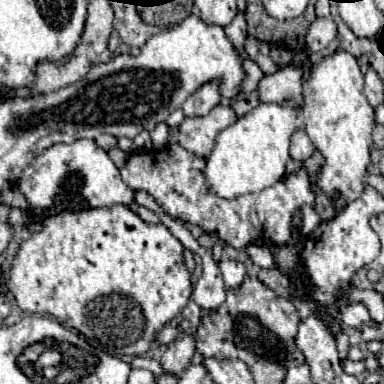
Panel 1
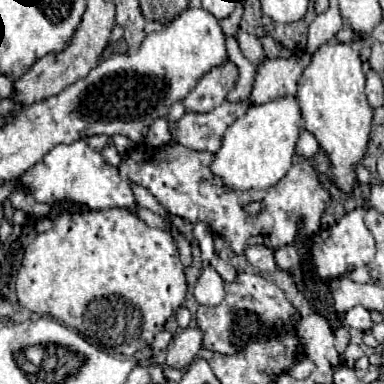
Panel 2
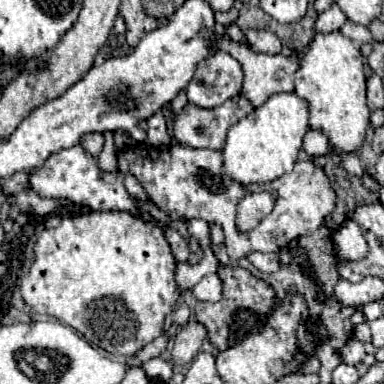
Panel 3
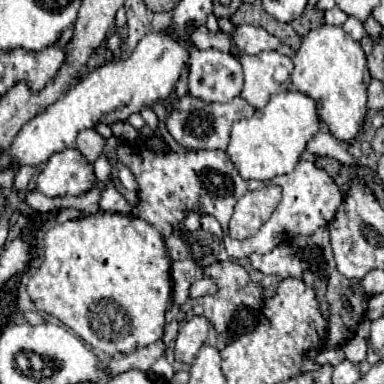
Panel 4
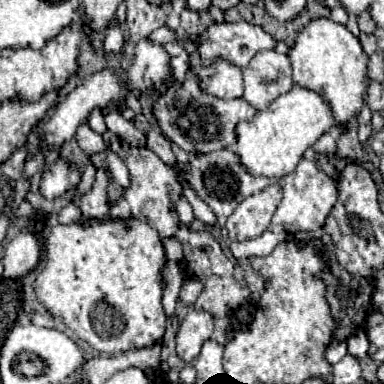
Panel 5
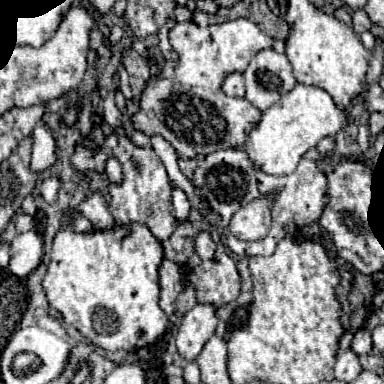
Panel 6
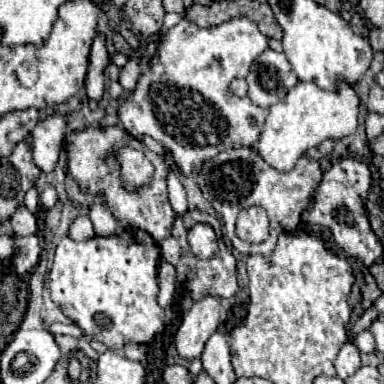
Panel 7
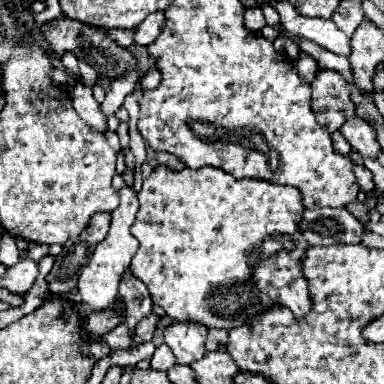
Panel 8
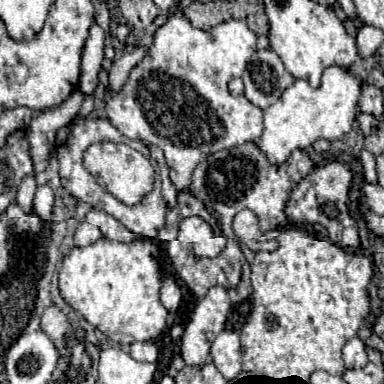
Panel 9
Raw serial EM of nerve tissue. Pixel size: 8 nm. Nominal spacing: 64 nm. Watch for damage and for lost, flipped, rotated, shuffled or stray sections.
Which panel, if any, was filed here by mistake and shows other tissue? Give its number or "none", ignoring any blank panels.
8

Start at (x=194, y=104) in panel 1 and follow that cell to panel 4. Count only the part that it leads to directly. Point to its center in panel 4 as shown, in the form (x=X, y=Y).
(x=215, y=77)

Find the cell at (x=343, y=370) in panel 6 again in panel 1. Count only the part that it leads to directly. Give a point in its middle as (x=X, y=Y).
(x=346, y=383)

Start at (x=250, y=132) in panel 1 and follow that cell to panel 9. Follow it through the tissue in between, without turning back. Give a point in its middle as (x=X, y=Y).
(x=305, y=114)

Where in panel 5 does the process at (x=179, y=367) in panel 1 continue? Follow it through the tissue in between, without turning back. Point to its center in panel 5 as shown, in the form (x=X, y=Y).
(x=196, y=329)

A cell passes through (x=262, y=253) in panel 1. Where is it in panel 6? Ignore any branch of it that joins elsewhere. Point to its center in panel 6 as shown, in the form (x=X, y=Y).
(x=293, y=331)

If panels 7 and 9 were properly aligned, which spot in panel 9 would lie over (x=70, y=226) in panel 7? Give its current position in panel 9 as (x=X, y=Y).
(x=77, y=226)

